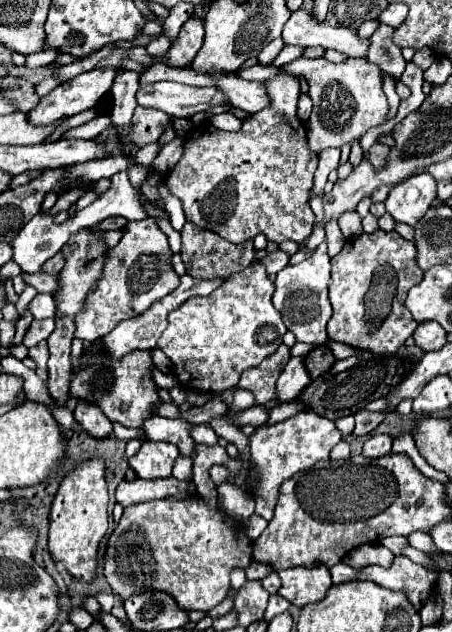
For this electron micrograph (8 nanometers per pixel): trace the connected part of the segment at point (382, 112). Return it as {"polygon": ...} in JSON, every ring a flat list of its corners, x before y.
{"polygon":[[297,58,283,66,283,70,305,76,309,82,313,112,305,128,311,152,319,154,325,148,341,148,343,144,359,142,367,130,387,122,389,104,381,88,381,70,365,58,349,58,341,64,327,62,325,58]]}

